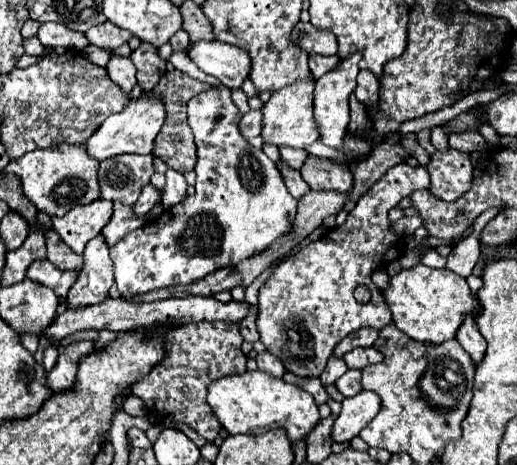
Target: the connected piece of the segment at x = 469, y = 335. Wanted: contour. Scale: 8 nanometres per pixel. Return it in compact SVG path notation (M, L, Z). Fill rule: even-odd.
M469 313L469 315L465 315L463 325L459 327L459 331L457 331L457 337L455 337L455 339L457 339L457 341L459 341L459 345L461 345L461 347L471 355L471 359L473 359L475 363L483 359L487 343L485 343L485 339L483 339L483 335L477 331L475 317L473 317L471 313Z

